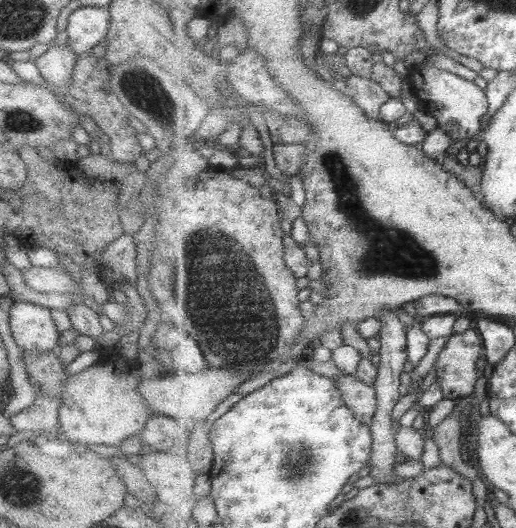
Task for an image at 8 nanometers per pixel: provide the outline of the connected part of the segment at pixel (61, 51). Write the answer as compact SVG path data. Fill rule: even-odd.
M54 40L48 51L35 63L46 83L65 88L72 79L77 61L78 56L73 52L69 41L60 45L58 40Z

